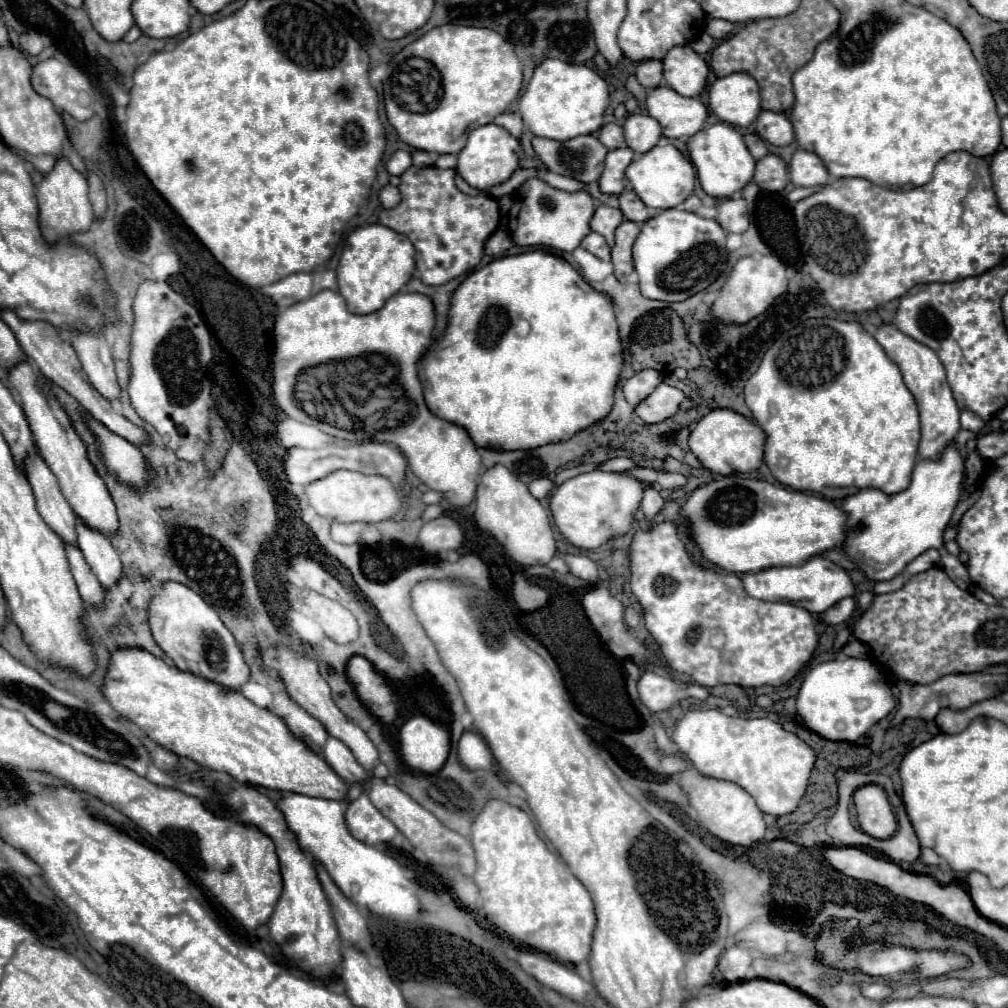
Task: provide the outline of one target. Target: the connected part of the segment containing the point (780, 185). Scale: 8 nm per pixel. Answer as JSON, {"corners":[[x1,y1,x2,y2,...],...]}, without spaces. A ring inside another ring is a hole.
{"corners":[[766,155,760,161,756,161,756,173,754,183,768,193,778,193,788,185,788,171,786,163,776,155]]}

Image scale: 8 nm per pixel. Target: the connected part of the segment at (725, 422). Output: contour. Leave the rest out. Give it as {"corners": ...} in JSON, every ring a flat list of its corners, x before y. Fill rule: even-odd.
{"corners":[[714,409,706,417,698,421,694,431,688,437,690,451,694,457,712,473,730,475,730,473,750,473,760,467,764,459,764,431,748,421,746,417,730,411,730,409]]}

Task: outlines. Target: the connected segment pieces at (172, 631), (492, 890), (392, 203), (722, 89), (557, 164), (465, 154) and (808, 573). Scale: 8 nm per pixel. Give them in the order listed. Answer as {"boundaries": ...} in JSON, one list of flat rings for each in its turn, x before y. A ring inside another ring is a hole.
{"boundaries":[[[162,583,160,591,148,603,148,623,154,641,178,669,218,681,232,691,248,681,250,669,244,663,232,633,224,627,214,607,184,583]],[[490,799,472,825,472,847,476,851,476,885,480,889,484,915,488,919,492,917,494,925,504,929,512,939,518,939,564,965,576,965,590,957,592,929,596,929,592,897,586,887,572,875,568,865,556,857,538,837,534,823,522,809,504,801]],[[386,185,378,197,380,197,380,205,384,209,392,209,400,203,400,191,398,191,398,187,392,187,392,185]],[[748,73,716,79,708,89,708,107,718,119,734,127,748,127,760,113,758,83]],[[582,135,570,141,550,141,544,137,534,137,532,147,544,167,552,173,574,177,582,183,598,181,608,149,594,137]],[[494,123,476,127,474,131,470,131,466,147,458,153,456,171,468,181,468,185,478,189,500,185,518,169,518,149,520,149,518,139,512,137,504,127,498,127]],[[820,555,808,559,802,565,790,565,790,567,770,567,760,573,746,573,742,575,744,589,750,597,756,597,760,601,788,601,794,605,800,605,802,609,808,609,812,615,824,613,830,609,836,601,854,595,854,585,844,569,834,565,828,559,822,559]]]}

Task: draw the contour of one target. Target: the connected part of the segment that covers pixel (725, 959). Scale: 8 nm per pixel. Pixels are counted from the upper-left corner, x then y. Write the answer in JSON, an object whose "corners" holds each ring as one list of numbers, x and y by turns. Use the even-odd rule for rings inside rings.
{"corners":[[730,947,724,951,718,963,718,971,726,983,738,983,746,979,746,971,752,965,752,953,740,947]]}

